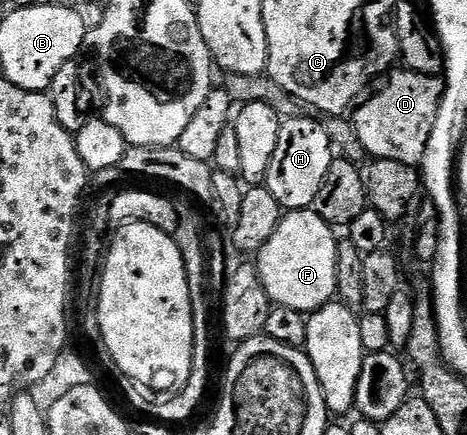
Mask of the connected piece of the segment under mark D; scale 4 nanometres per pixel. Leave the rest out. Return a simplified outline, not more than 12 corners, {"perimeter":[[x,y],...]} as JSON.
{"perimeter":[[407,67],[355,110],[369,158],[416,167],[445,86]]}

